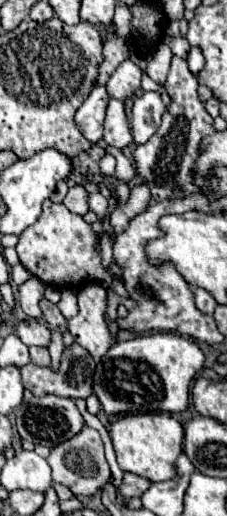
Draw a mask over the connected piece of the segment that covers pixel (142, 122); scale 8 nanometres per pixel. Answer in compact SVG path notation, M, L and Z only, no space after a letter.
M144 92L134 100L132 106L132 136L136 144L144 144L160 126L160 118L166 106L160 100L158 92Z

